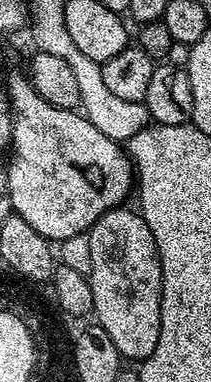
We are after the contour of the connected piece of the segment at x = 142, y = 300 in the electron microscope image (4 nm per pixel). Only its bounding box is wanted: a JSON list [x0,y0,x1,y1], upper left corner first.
[88,205,162,361]

